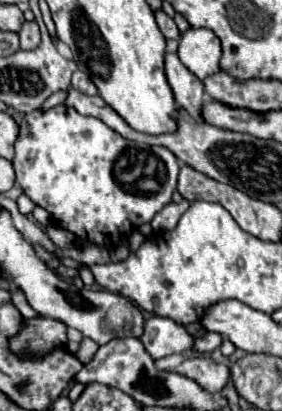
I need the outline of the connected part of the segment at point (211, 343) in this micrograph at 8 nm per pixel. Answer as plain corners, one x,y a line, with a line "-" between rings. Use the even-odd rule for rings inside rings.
208,330
194,338
194,350
202,352
202,354
204,352
214,352
216,348
220,348
220,344
222,344
222,336
216,334
216,332
208,332

